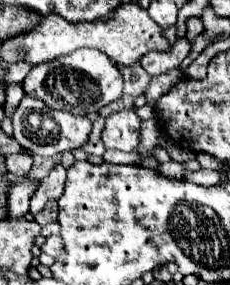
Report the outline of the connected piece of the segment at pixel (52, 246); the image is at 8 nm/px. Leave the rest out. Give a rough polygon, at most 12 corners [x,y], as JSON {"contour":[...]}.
{"contour":[[51,236],[42,245],[42,253],[58,259],[64,253],[61,236]]}

